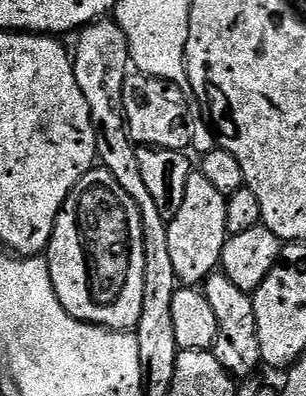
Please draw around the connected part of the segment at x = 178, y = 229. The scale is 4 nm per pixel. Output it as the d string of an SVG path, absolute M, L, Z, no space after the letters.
M201 169L191 170L180 213L176 213L176 217L172 217L172 221L166 225L168 253L172 256L172 266L176 269L179 284L205 284L206 278L219 270L228 238L224 221L225 208L226 196L210 184Z

